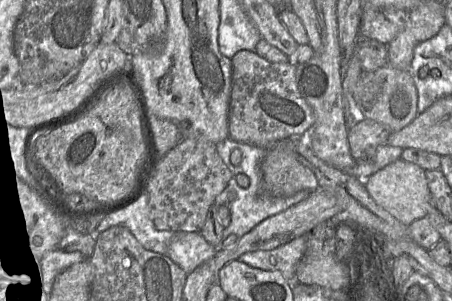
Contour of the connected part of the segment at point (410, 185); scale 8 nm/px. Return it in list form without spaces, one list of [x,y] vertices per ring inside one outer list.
[[[402,158],[388,164],[365,179],[364,186],[374,201],[404,225],[423,218],[432,206],[425,170]]]

